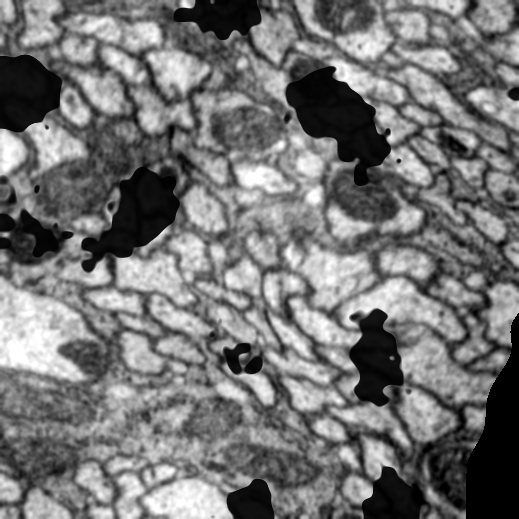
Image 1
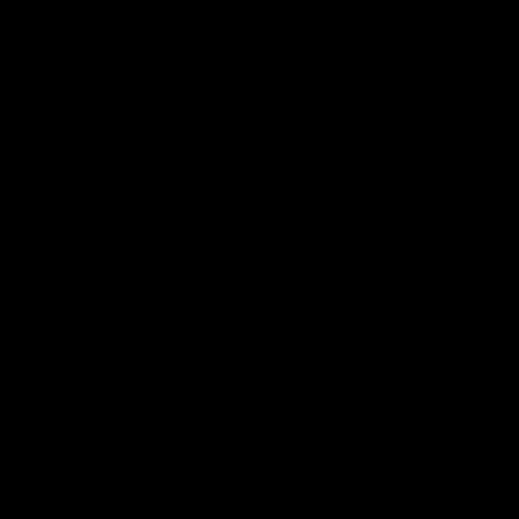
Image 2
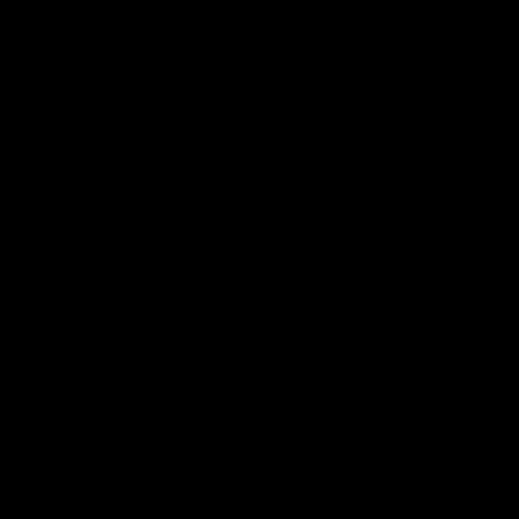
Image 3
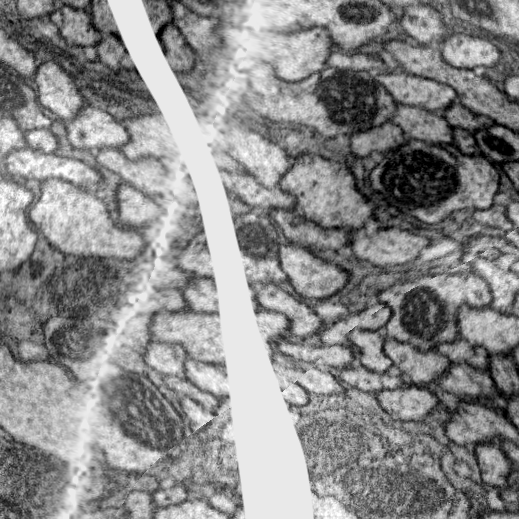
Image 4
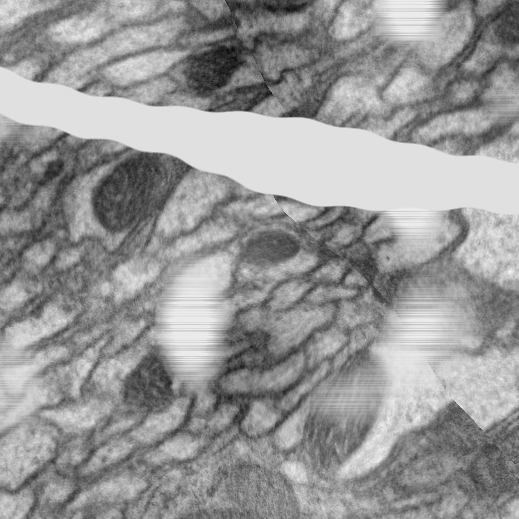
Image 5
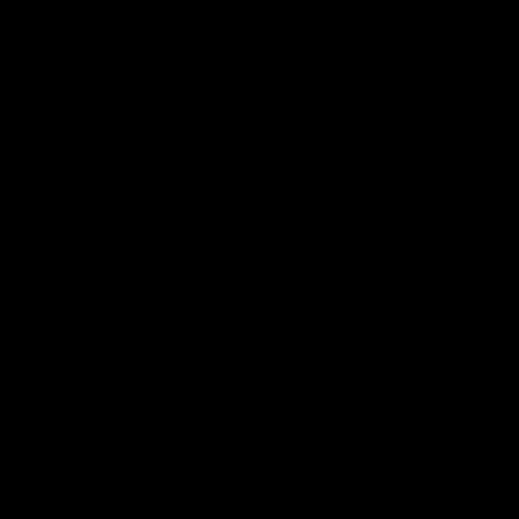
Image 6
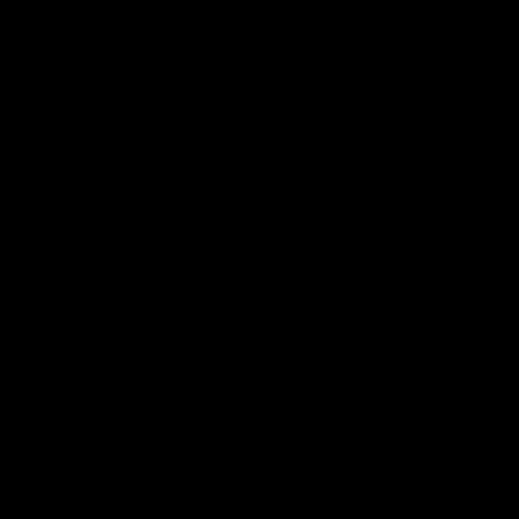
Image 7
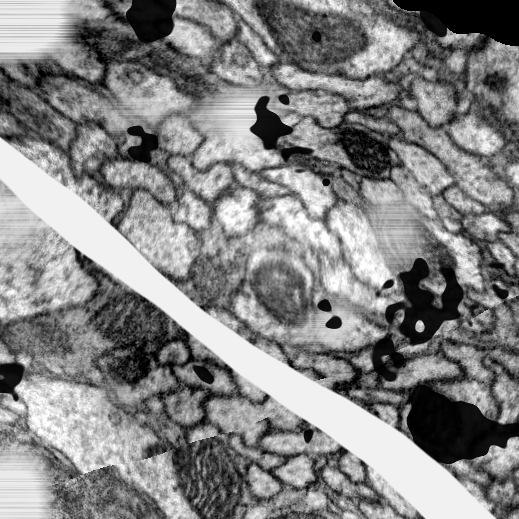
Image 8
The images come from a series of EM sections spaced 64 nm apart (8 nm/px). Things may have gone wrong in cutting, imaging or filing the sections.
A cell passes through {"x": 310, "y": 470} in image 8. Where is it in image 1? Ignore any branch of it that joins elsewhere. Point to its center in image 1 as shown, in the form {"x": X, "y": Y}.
{"x": 179, "y": 346}

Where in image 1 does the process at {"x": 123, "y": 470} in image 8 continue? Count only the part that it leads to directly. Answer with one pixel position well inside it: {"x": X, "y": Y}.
{"x": 10, "y": 330}

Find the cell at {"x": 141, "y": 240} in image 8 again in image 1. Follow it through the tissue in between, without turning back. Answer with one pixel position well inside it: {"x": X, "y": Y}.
{"x": 53, "y": 146}

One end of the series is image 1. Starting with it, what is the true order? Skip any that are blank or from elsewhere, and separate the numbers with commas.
1, 4, 5, 8

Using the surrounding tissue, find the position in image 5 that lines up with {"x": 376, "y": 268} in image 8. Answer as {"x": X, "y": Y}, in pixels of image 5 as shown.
{"x": 175, "y": 218}

